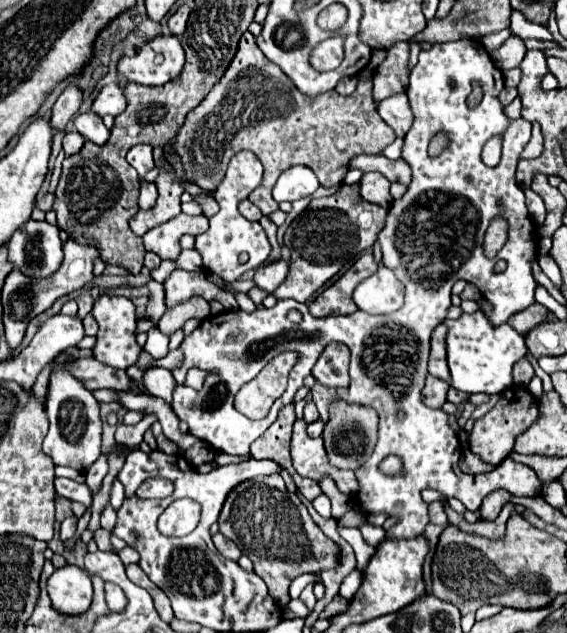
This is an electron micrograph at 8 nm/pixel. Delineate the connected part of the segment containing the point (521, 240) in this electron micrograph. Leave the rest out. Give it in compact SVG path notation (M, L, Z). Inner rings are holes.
M479 41L441 43L419 53L419 61L411 71L411 81L405 91L415 121L403 139L403 147L421 147L421 161L413 161L413 181L407 193L393 201L385 229L377 237L383 249L383 265L393 269L401 281L407 281L405 305L391 315L355 311L353 315L317 319L311 317L305 303L285 299L277 301L273 309L255 309L253 313L237 309L207 317L189 337L185 337L181 343L183 361L179 367L171 369L177 381L173 391L173 411L189 425L191 435L209 443L219 453L237 457L249 455L251 443L267 431L281 407L293 403L297 389L303 385L303 377L311 373L311 367L319 359L321 351L331 341L337 341L351 349L347 401L375 407L381 421L379 441L371 459L355 471L359 481L357 501L369 513L383 511L389 517L399 517L399 523L389 529L391 535L417 537L425 531L429 515L427 503L421 499L421 491L427 487L437 489L445 499L457 497L469 511L479 511L483 499L495 489L505 489L515 497L541 495L541 481L535 471L509 457L489 473L463 473L457 465L461 445L457 433L449 425L449 415L425 407L421 399L431 351L431 333L447 319L447 311L451 307L451 287L455 281L463 279L481 289L483 299L493 307L491 311L485 311L485 317L493 327L507 323L513 313L519 313L535 303L533 293L537 281L533 279L531 261L537 259L537 235L527 213L525 193L515 179L519 155L531 137L531 123L525 119L509 121L503 115L503 105L497 99L501 89L503 73L493 65L489 53ZM473 81L481 83L483 99L471 109L465 101L473 89ZM437 133L445 133L449 143L441 155L431 159L427 155L427 147ZM497 133L503 133L503 157L501 163L491 169L481 161L481 147ZM493 217L505 217L509 221L509 239L503 249L489 259L483 255L481 245ZM499 259L507 263L507 269L503 273L493 273L493 265ZM291 309L301 313L301 323L291 323L287 319ZM285 351L299 353L299 361L289 373L287 391L273 403L265 419L247 419L233 407L235 393L241 385L255 379L275 355ZM191 367L207 373L199 391L185 385L185 377ZM399 409L405 415L403 419L397 419ZM389 455L397 455L405 461L403 473L389 477L379 469L381 461Z

